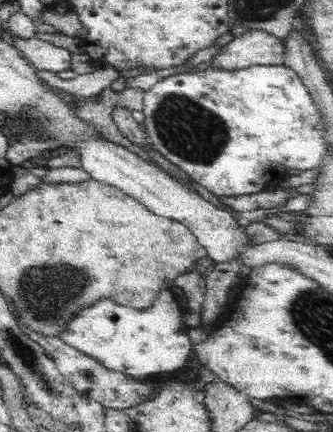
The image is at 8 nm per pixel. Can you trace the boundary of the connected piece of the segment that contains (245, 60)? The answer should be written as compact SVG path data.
M247 29L242 35L222 46L211 67L229 70L251 65L281 65L283 39L264 29Z

